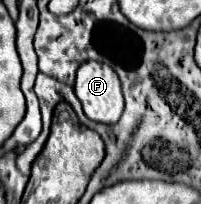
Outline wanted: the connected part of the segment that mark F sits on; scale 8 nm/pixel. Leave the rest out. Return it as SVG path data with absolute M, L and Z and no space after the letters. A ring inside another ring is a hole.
M83 62L77 70L77 80L75 80L75 94L83 104L83 112L89 120L93 122L103 122L103 124L113 124L121 118L123 114L123 94L121 94L121 82L119 76L113 72L111 66L103 62Z

